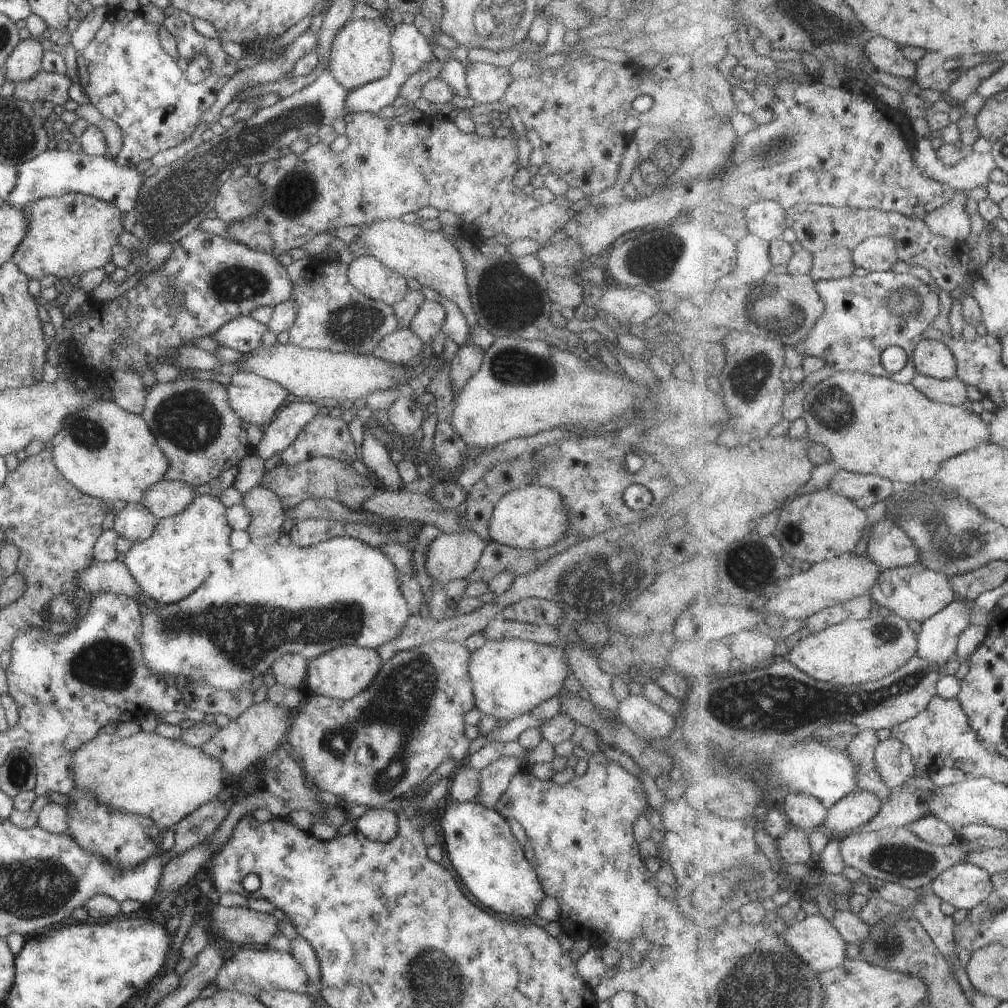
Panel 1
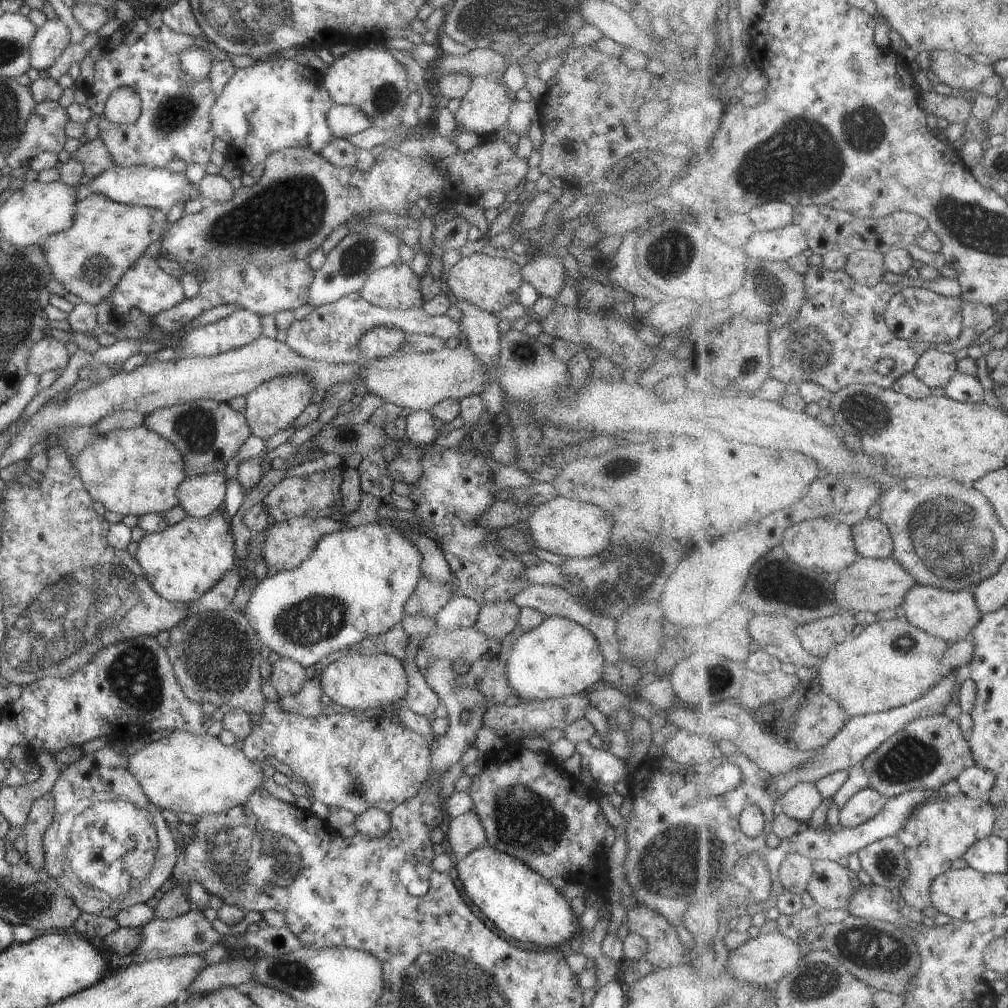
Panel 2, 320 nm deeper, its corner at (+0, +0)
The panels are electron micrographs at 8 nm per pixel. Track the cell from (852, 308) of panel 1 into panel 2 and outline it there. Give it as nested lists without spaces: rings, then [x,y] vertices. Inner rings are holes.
[[[823,264],[811,266],[804,279],[807,293],[805,304],[792,318],[792,322],[770,329],[770,378],[797,386],[814,382],[833,394],[851,385],[877,385],[882,389],[891,389],[905,373],[914,372],[917,361],[929,349],[937,348],[944,353],[955,354],[961,348],[973,346],[998,320],[998,314],[993,312],[991,306],[963,301],[963,334],[957,340],[936,345],[916,343],[891,332],[885,318],[888,303],[896,294],[909,287],[961,298],[962,286],[958,279],[942,276],[925,281],[903,276],[896,284],[881,282],[869,287],[857,283],[845,270],[834,271]],[[887,355],[895,360],[895,368],[891,370],[891,374],[883,376],[877,372],[877,363]]]

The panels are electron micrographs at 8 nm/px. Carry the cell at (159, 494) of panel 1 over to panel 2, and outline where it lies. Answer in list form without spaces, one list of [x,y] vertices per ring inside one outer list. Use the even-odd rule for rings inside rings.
[[[221,471],[187,477],[176,486],[178,504],[187,515],[204,517],[223,503],[225,485]]]

